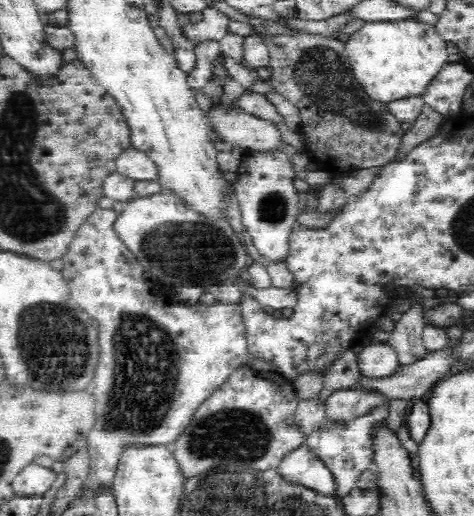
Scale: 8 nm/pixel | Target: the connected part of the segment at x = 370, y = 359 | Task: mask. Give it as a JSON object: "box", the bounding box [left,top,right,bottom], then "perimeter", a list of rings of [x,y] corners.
{"box":[357,339,400,377],"perimeter":[[[384,339],[362,348],[357,360],[361,374],[368,377],[387,377],[400,368],[396,351]]]}

